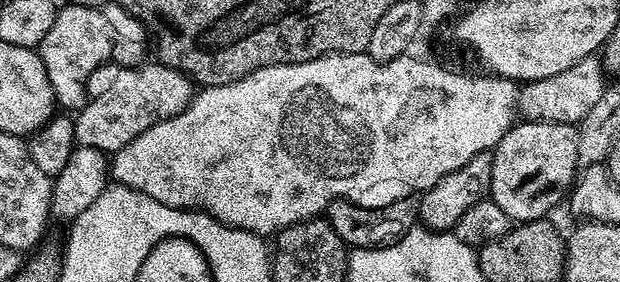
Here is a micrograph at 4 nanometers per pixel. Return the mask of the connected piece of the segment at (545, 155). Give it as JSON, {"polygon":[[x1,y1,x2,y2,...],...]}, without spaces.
{"polygon":[[526,119,520,120,518,123,512,125,511,129,499,140,498,145,494,150,495,158,493,159,493,171,491,172,491,191,489,194,490,200,497,203,497,207,501,207,501,211,505,211,505,215,511,217,512,222,522,223,524,221,541,221,548,216,547,212,558,203,559,200,568,196,569,190,575,183,577,170,580,168,577,163,577,129,574,125,558,125,552,121,528,121]]}

